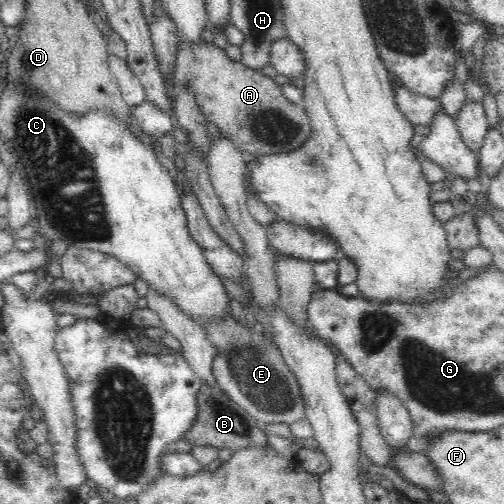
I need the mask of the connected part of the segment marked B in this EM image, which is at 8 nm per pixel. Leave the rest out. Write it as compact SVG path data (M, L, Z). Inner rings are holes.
M205 380L200 382L197 397L196 420L190 424L190 428L180 436L180 440L190 446L212 446L216 448L248 448L250 446L266 446L267 440L262 425L253 418L244 408L235 404L228 395L218 386L208 384Z

